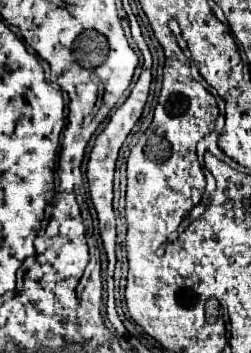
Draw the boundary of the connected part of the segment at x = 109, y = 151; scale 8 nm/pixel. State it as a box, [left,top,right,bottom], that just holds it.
[86,51,152,335]

